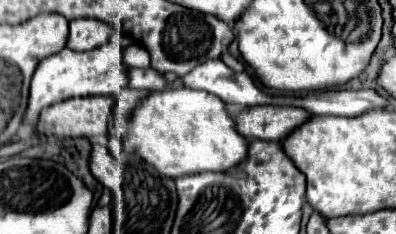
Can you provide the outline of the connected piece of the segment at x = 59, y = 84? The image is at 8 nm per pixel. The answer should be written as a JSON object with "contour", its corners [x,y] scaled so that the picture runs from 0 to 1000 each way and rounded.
{"contour":[[[265,184],[260,201],[230,218],[179,218],[159,209],[119,252],[109,252],[83,321],[73,380],[73,457],[63,483],[63,517],[73,534],[93,526],[104,466],[119,449],[179,423],[179,415],[220,415],[220,406],[290,406],[321,372],[326,286],[306,244],[306,201],[290,184]]]}

